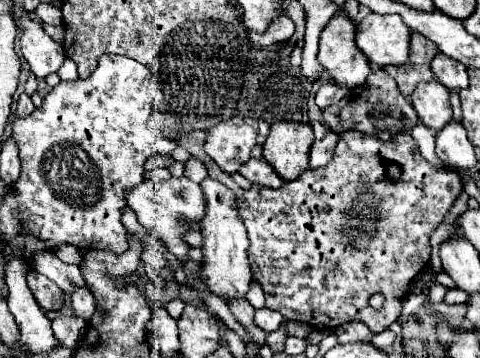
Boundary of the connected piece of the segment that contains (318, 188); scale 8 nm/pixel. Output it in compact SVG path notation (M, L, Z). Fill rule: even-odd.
M348 130L344 134L340 134L340 140L338 140L338 146L334 150L334 158L332 162L328 162L328 166L322 166L322 168L308 168L306 172L302 172L296 180L292 182L286 182L282 188L278 190L272 190L272 188L266 188L266 186L252 186L250 190L244 192L242 198L238 198L238 208L240 208L240 214L242 214L242 220L244 220L244 226L248 230L248 240L250 240L250 246L248 246L248 258L250 258L250 266L252 266L252 276L254 280L258 280L264 288L264 294L266 294L266 308L272 308L272 310L278 310L286 320L294 320L294 322L304 322L308 324L310 328L316 328L316 330L336 330L338 326L346 324L346 322L362 322L366 324L372 332L382 332L386 330L398 316L400 316L400 302L404 300L404 296L408 294L408 286L410 286L410 280L428 264L428 258L430 258L430 234L438 228L438 224L444 220L444 216L448 214L452 202L456 200L456 196L462 192L462 182L460 182L460 176L454 174L454 172L442 172L434 166L430 166L422 156L420 156L420 150L414 142L414 138L410 134L396 134L396 138L384 142L380 138L372 138L372 134L360 134L356 130ZM386 162L396 162L402 166L402 176L398 182L392 182L386 178L384 170L386 170ZM362 204L366 208L372 208L376 210L380 216L374 218L374 216L354 216L352 210ZM380 292L386 302L380 310L374 310L368 300L372 294Z

